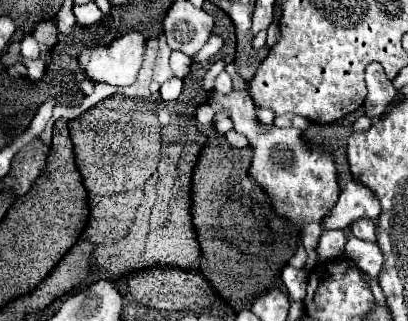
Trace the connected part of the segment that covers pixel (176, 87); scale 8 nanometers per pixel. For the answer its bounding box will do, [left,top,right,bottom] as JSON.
[160,77,183,101]

